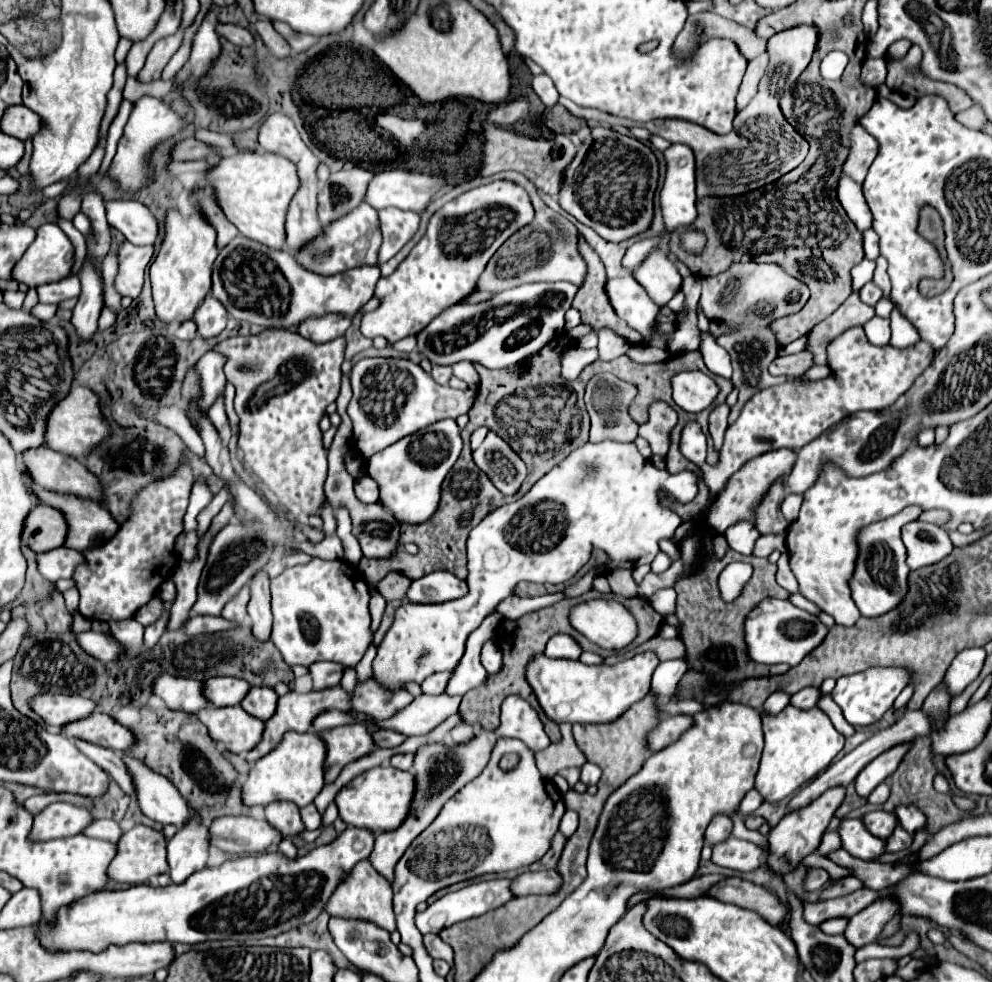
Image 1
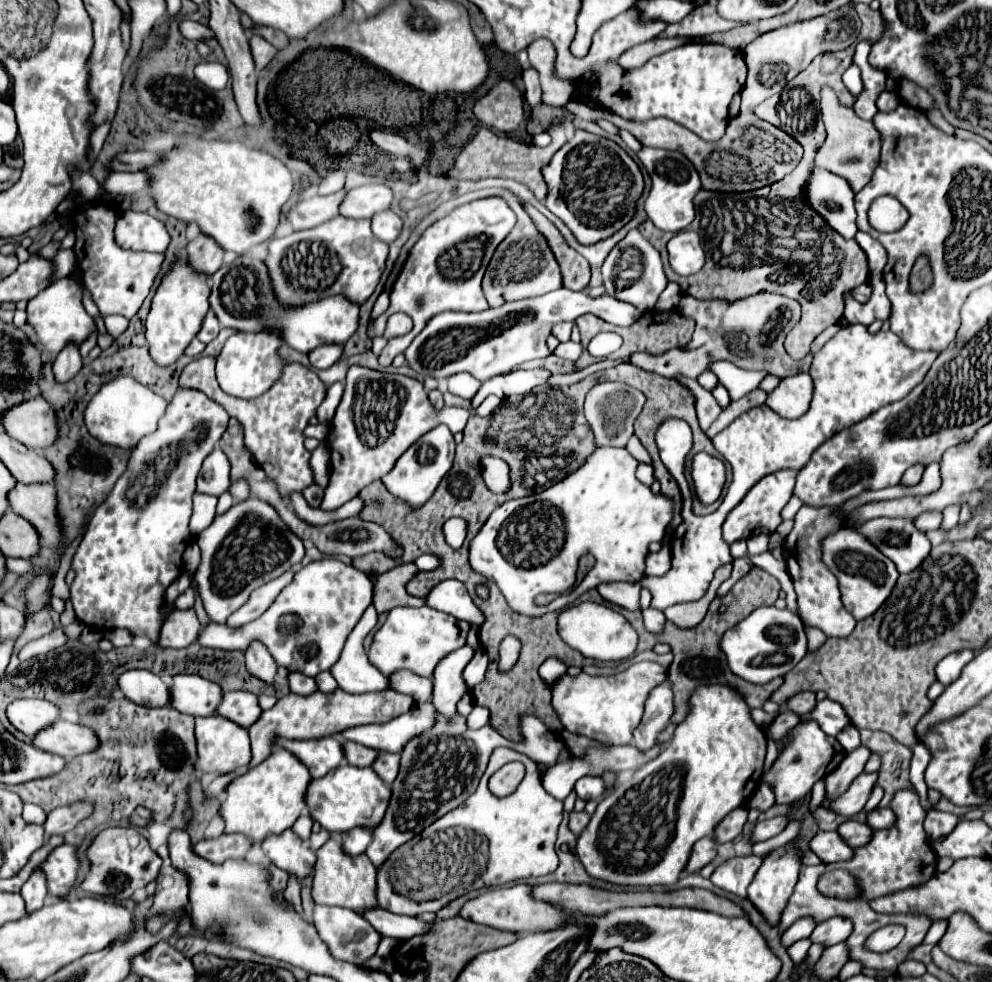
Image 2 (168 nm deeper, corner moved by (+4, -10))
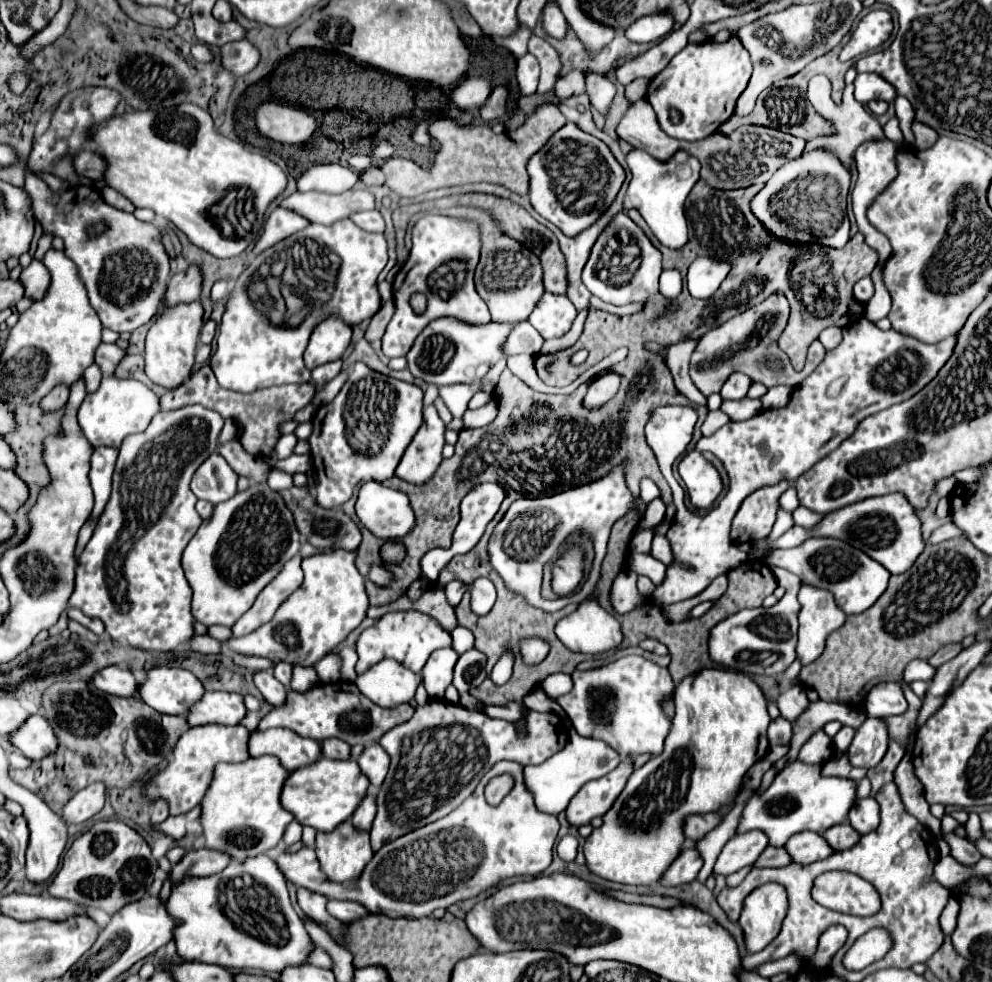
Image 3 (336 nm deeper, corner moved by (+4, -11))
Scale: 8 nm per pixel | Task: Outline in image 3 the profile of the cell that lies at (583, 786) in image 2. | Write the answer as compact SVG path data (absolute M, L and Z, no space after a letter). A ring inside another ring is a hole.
M633 757L623 759L615 773L607 773L599 781L591 781L591 785L583 785L583 789L579 789L579 793L571 799L569 807L565 809L567 821L573 827L589 825L593 817L603 817L611 809L613 801L623 791L627 777L633 773L631 761Z

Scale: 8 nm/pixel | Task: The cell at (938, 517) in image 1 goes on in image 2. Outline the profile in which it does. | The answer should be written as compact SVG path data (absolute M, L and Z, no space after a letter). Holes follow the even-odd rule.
M951 505L943 510L943 520L941 529L949 531L954 528L959 521L961 507L959 505Z

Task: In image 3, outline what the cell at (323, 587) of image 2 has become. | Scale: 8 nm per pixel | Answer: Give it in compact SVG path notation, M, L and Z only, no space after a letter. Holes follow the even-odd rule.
M335 549L331 553L317 553L303 559L303 585L279 607L273 621L261 625L245 637L231 637L225 647L241 655L267 657L271 661L287 661L291 665L311 667L331 649L335 649L353 631L369 609L365 593L365 577L355 565L357 551Z

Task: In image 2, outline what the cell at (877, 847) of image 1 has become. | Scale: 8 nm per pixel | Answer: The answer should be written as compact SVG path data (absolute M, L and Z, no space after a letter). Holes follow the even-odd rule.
M819 832L809 846L825 864L853 858L853 848L841 838L839 832Z

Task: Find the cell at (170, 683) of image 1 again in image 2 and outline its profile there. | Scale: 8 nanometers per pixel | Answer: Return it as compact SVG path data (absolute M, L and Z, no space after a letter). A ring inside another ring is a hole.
M129 670L119 676L119 688L135 704L147 708L163 708L171 704L171 688L149 670Z

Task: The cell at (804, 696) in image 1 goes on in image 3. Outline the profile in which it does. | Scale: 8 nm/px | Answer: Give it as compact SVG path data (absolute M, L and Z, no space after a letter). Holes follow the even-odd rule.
M777 717L771 721L769 731L767 731L767 739L771 745L791 745L791 723L783 717Z

